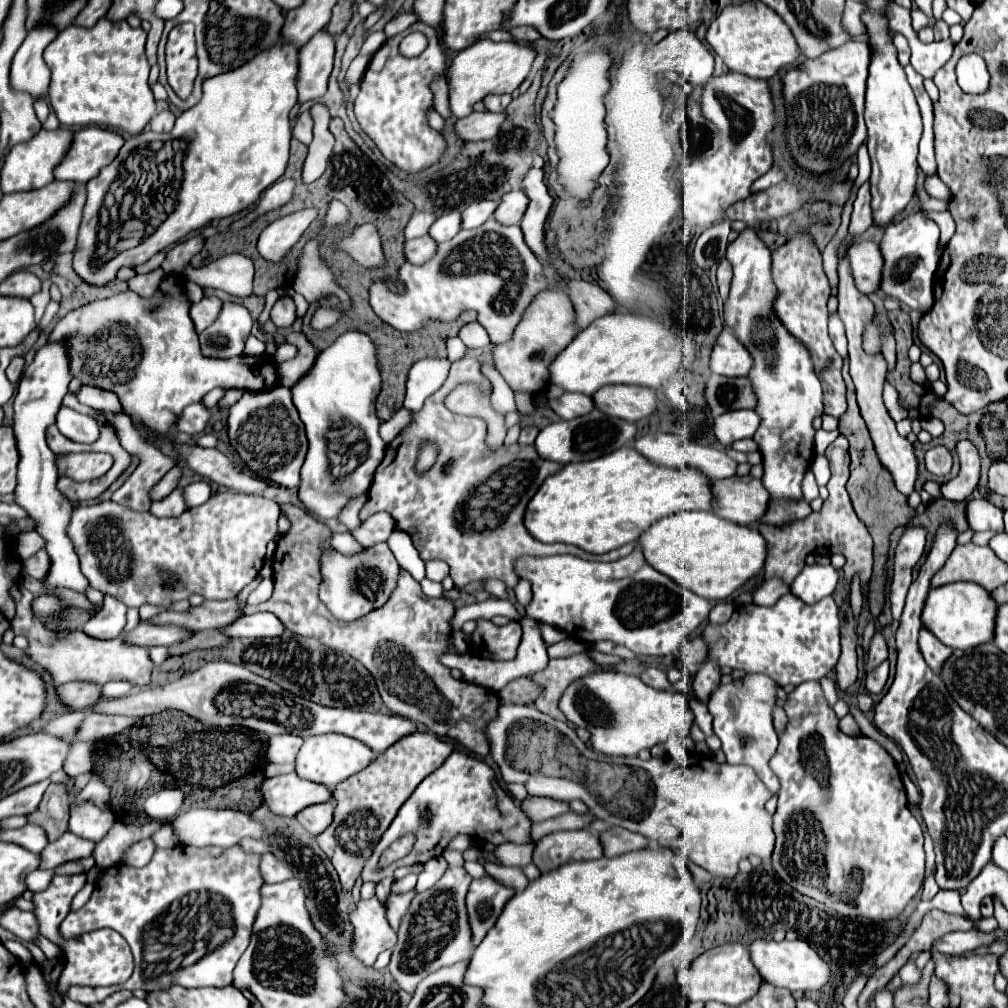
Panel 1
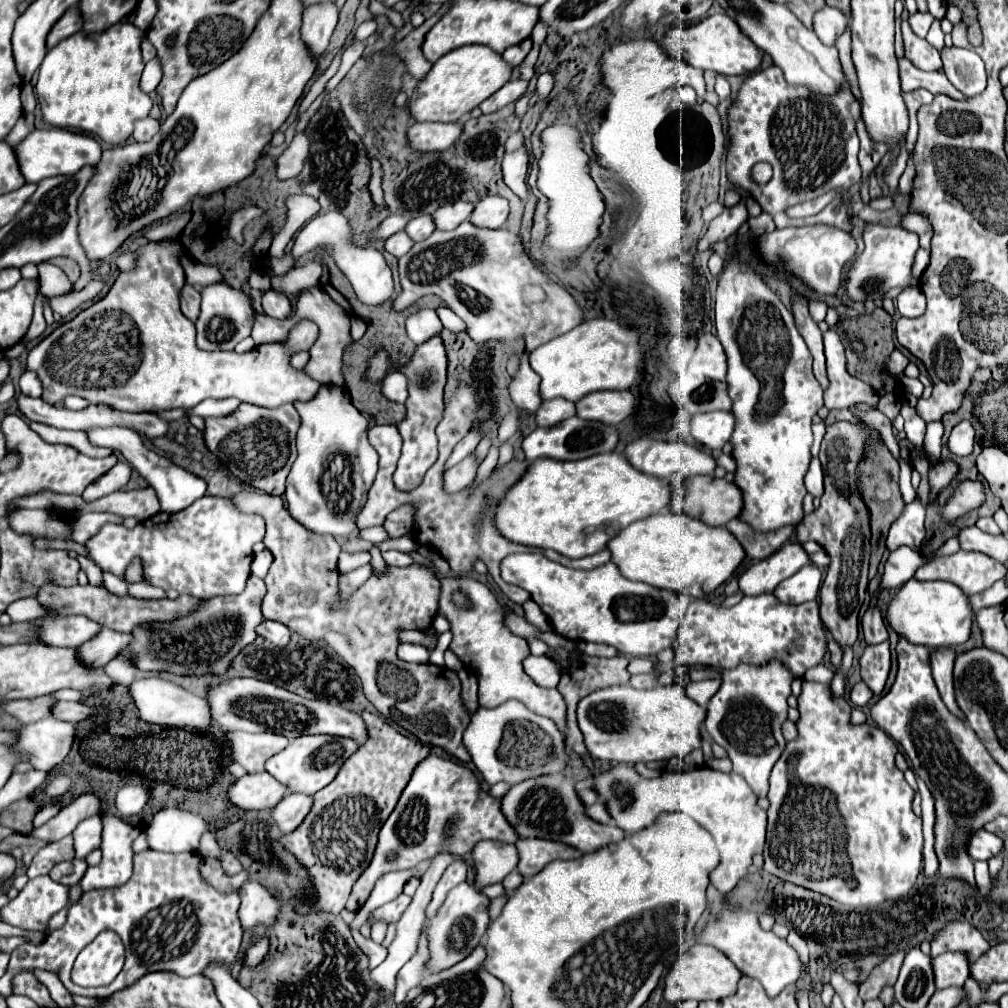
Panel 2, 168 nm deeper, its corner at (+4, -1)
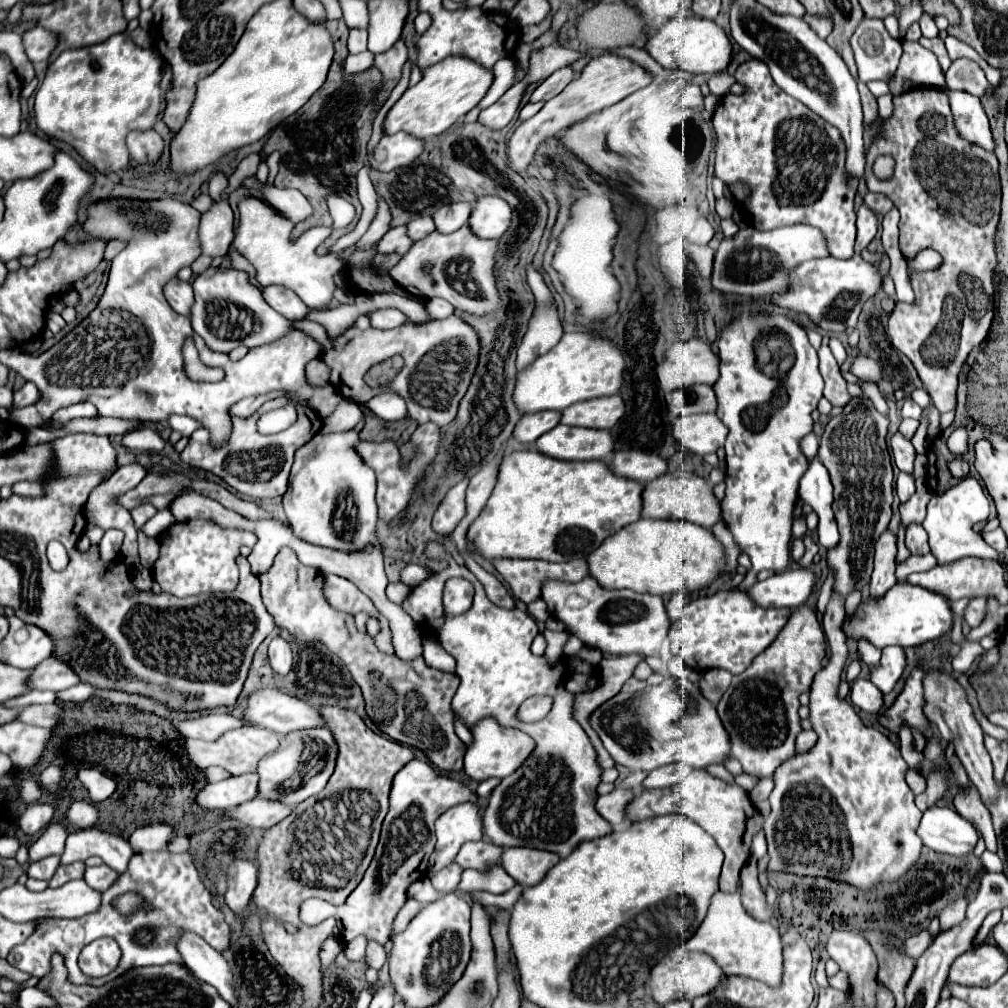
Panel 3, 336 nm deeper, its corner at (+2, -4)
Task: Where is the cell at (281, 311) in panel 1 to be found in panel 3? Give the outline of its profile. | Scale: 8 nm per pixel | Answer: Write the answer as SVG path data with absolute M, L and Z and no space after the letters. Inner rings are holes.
M278 285L264 287L262 297L276 313L280 313L282 317L286 317L290 321L302 319L310 311L292 291L286 291L284 287L278 287Z

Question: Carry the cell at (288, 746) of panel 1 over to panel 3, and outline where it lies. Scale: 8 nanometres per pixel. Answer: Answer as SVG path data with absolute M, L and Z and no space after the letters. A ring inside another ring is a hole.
M242 725L240 729L232 729L232 731L226 731L220 739L208 743L208 741L194 741L194 739L186 739L186 753L190 757L190 761L194 765L198 765L200 769L206 769L206 767L212 767L212 765L218 765L222 769L226 769L230 775L244 775L244 773L252 773L256 771L256 765L258 761L276 751L280 745L280 737L272 731L266 731L266 729L260 729L260 727L250 727L250 725Z

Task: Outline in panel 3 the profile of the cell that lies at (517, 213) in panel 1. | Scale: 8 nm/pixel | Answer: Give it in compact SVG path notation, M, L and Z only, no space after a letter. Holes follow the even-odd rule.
M486 195L476 201L468 225L482 239L500 239L510 227L510 219L510 205L500 197Z

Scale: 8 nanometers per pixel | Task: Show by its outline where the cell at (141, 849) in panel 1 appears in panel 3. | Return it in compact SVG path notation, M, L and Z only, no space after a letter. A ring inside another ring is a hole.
M108 865L88 867L86 873L84 873L84 881L86 881L94 891L100 891L100 893L106 891L106 889L110 889L110 887L116 883L118 877L120 877L120 873L114 871L114 869L110 869Z

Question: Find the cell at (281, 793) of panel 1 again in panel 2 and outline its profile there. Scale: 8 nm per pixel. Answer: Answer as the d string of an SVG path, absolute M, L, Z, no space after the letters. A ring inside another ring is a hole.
M268 772L246 774L228 788L228 800L242 810L270 810L288 790L276 782Z

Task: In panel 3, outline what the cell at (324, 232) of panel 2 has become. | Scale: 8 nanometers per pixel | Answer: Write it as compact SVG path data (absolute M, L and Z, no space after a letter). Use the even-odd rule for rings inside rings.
M250 197L238 203L232 245L254 265L258 273L256 279L262 287L284 285L286 289L292 289L310 309L324 309L326 303L332 301L332 293L337 288L334 275L342 268L343 262L330 254L318 256L314 249L330 235L332 227L312 227L304 231L294 243L290 243L290 231L292 223L270 209L264 201Z

